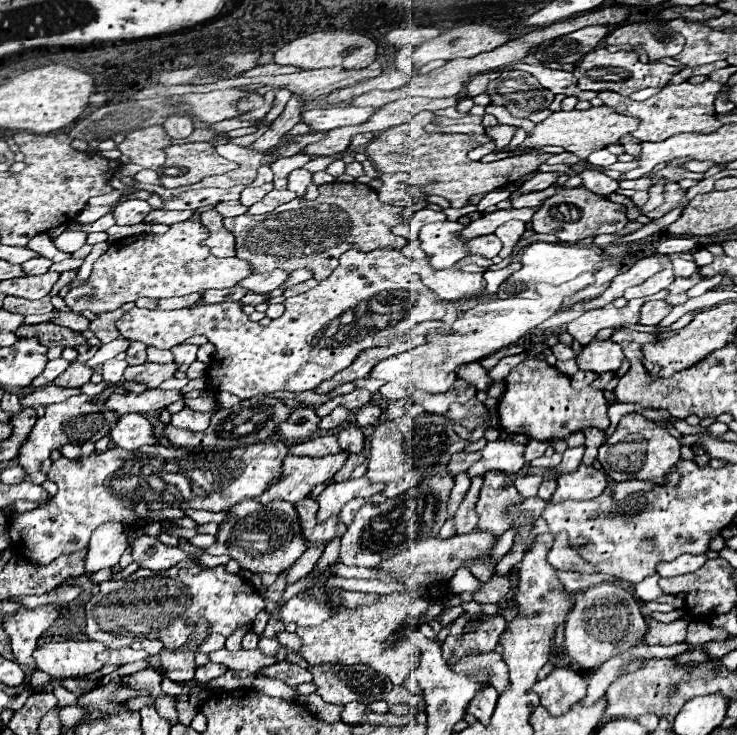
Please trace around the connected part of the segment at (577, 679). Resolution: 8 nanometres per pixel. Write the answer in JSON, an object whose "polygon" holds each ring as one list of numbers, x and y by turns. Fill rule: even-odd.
{"polygon":[[555,668,547,678,535,682,533,692,539,694,541,706,547,708,549,714,559,716,585,698,587,680,575,670]]}

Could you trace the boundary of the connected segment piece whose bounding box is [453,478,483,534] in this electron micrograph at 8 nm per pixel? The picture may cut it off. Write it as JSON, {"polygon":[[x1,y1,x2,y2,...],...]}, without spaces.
{"polygon":[[473,478,471,480,471,488,467,490,467,494,463,496,455,516,453,516,453,522,455,522,455,530,457,534,467,534,475,528,477,524,477,514,475,514,475,502,477,502,477,496,479,496,479,488,483,484,483,478]]}

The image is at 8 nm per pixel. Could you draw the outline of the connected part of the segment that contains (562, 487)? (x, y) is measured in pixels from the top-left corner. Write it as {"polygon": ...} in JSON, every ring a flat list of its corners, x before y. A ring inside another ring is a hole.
{"polygon":[[581,464,575,472,561,474,557,480,557,490,551,496,551,502,565,502,565,500,589,500,603,492,607,486,607,478,601,470,593,466]]}

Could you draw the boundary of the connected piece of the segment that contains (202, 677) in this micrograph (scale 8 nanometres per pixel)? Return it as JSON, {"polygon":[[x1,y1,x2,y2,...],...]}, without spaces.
{"polygon":[[209,662,209,664,205,664,205,666,199,666,197,670,195,670,195,680,199,682,199,684,207,684,207,682,211,682,211,680,215,680,215,678,219,678,221,674,225,674,225,666,223,664,215,664,215,662]]}

